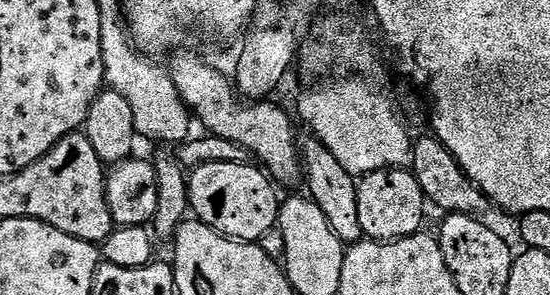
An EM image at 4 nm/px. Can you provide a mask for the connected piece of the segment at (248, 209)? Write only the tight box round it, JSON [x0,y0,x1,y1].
[184,156,275,237]

